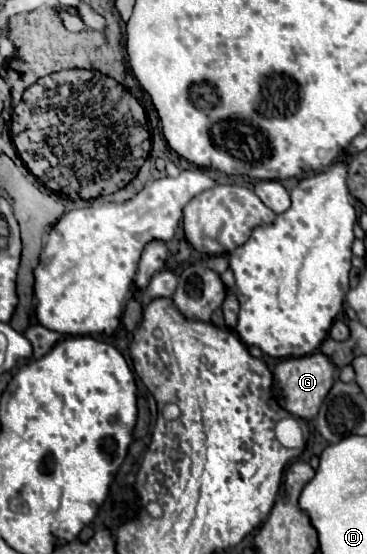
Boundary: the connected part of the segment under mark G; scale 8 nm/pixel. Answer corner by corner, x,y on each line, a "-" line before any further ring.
316,351
306,357
282,359
274,369
274,381
276,381
278,389
282,391
280,405
286,407
286,411
296,417
312,419
314,415
318,415
318,409
320,409
324,397
328,395
328,391
332,389
336,375
338,375
338,369
334,369
334,363
322,351

